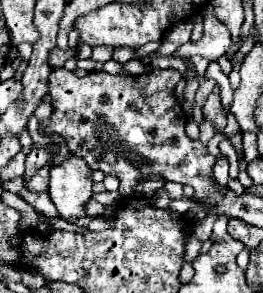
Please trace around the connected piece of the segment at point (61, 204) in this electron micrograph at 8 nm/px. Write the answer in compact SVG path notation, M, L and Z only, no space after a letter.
M76 156L60 166L52 166L48 194L60 218L86 218L86 204L92 200L92 170Z

